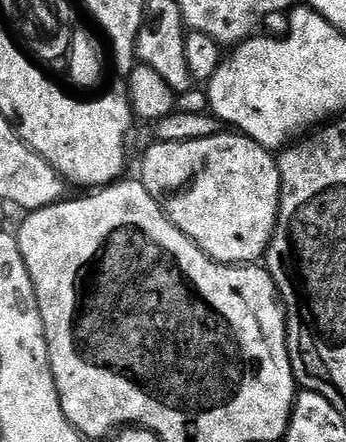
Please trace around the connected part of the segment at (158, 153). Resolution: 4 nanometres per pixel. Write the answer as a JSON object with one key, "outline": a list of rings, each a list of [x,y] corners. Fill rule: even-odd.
{"outline":[[[220,132],[213,136],[205,136],[197,140],[185,140],[184,142],[152,141],[152,146],[143,154],[143,175],[141,181],[143,187],[159,201],[160,206],[167,211],[167,217],[185,236],[193,239],[209,257],[215,262],[228,264],[255,264],[266,255],[268,246],[271,245],[271,237],[275,231],[275,225],[279,219],[279,197],[281,196],[281,180],[279,179],[279,163],[276,155],[267,150],[261,144],[254,142],[245,134],[238,132]]]}

